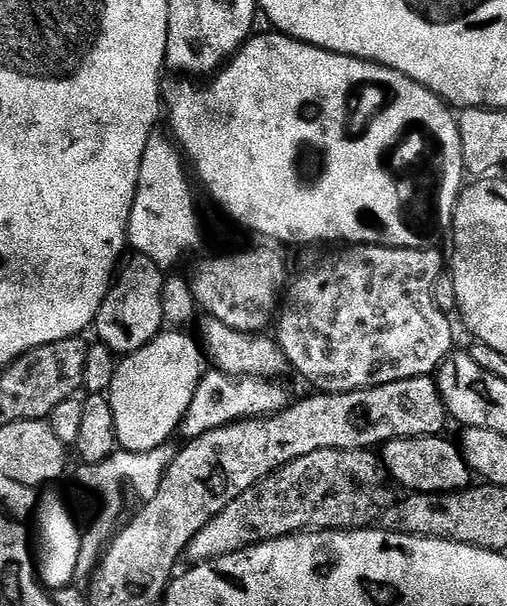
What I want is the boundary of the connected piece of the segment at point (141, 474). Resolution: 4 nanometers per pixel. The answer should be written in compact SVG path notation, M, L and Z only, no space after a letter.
M166 442L153 451L117 449L101 463L83 468L85 485L100 498L100 516L93 521L89 531L87 528L86 534L83 536L82 559L85 564L97 562L98 556L105 550L106 544L117 530L116 518L119 517L120 510L124 507L124 490L133 491L140 501L146 501L150 497L154 497L154 493L158 493L158 485L162 485L164 471L176 456L177 448L172 446L171 442Z

